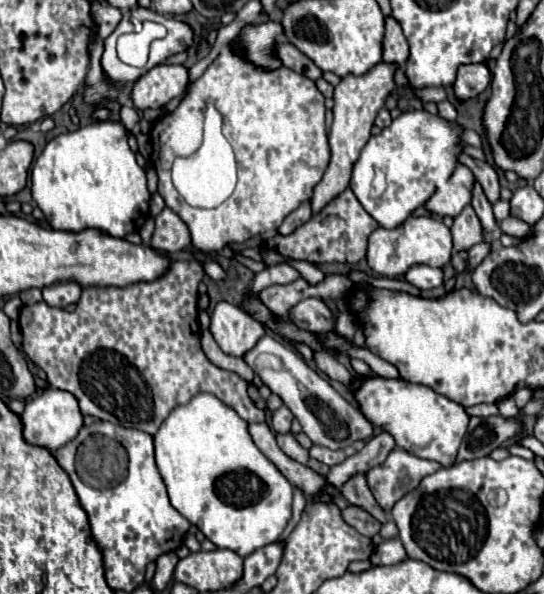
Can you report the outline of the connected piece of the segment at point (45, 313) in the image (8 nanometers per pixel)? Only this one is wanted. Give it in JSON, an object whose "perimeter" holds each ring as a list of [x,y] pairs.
{"perimeter":[[[174,261],[172,269],[154,283],[134,283],[128,287],[86,287],[74,311],[50,307],[44,301],[20,309],[20,333],[24,355],[48,375],[56,389],[70,391],[84,415],[132,427],[154,435],[168,413],[188,403],[198,393],[210,393],[232,407],[244,421],[264,421],[264,411],[248,395],[248,381],[232,371],[218,369],[202,353],[198,323],[198,285],[204,269],[196,261]]]}

